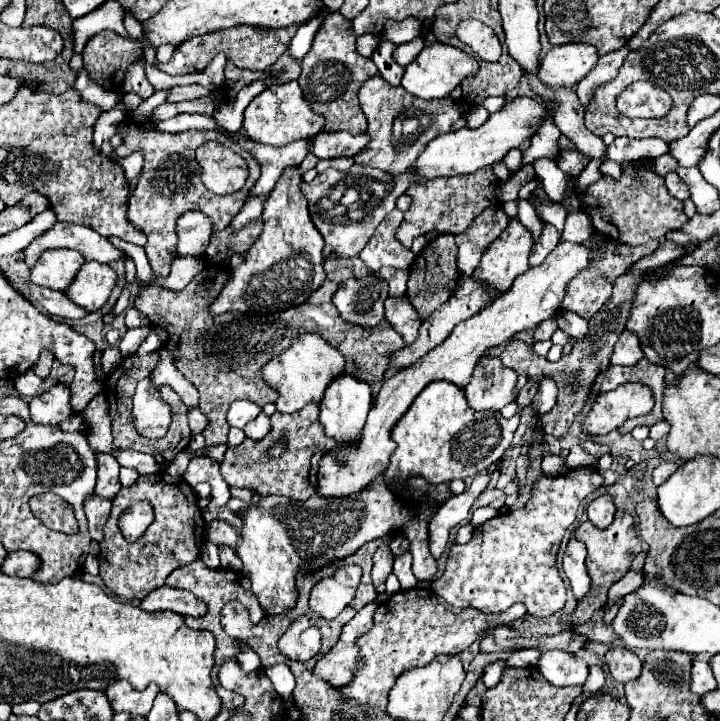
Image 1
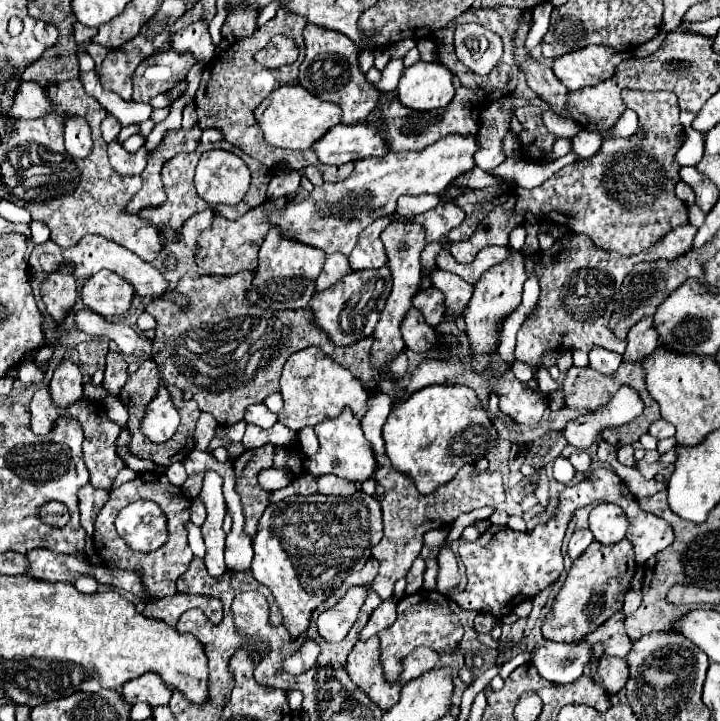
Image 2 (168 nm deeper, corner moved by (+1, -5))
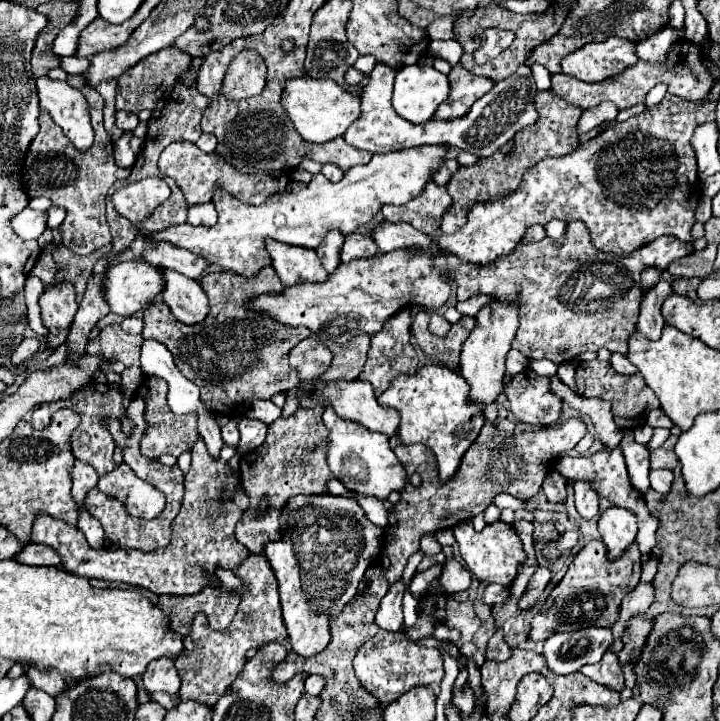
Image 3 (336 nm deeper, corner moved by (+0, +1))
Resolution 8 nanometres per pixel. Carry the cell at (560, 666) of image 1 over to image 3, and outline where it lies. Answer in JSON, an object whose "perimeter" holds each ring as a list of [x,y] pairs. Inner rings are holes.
{"perimeter":[[[578,629],[572,633],[554,633],[542,645],[546,665],[556,675],[576,673],[582,665],[598,663],[604,651],[612,645],[612,651],[620,651],[622,645],[612,639],[610,629]]]}

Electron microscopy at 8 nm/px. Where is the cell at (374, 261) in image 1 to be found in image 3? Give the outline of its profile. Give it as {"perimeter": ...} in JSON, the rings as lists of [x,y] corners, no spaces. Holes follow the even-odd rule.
{"perimeter":[[[354,233],[354,235],[346,237],[340,259],[344,263],[348,263],[348,261],[354,261],[354,259],[374,257],[374,255],[378,255],[378,245],[372,239],[372,235],[370,233]]]}

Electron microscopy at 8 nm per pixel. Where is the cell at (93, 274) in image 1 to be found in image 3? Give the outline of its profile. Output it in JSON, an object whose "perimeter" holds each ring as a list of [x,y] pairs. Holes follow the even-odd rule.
{"perimeter":[[[136,259],[136,261],[128,261],[128,263],[118,263],[108,267],[108,271],[104,273],[104,281],[102,281],[102,293],[104,299],[110,307],[112,313],[122,315],[122,317],[130,317],[136,311],[144,309],[148,303],[152,303],[154,295],[158,295],[162,291],[162,275],[156,267],[152,267],[150,263]]]}

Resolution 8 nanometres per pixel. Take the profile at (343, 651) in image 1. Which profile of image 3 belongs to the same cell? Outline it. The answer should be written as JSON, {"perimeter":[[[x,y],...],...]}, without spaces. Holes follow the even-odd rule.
{"perimeter":[[[380,629],[370,641],[366,641],[356,657],[354,657],[354,671],[362,687],[370,689],[372,695],[382,703],[388,705],[394,699],[398,699],[402,693],[416,685],[430,685],[440,683],[444,677],[444,657],[438,649],[420,647],[418,643],[410,643],[408,639],[402,639],[402,633]]]}

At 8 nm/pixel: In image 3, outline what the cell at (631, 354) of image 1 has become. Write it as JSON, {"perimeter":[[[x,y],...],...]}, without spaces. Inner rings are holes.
{"perimeter":[[[662,279],[662,283],[658,283],[654,287],[654,291],[648,291],[644,295],[644,301],[640,305],[640,315],[638,315],[636,329],[644,337],[648,337],[650,341],[658,341],[660,339],[660,333],[662,333],[662,327],[664,327],[664,319],[662,319],[660,307],[662,307],[662,301],[670,293],[672,293],[670,281],[668,279]]]}

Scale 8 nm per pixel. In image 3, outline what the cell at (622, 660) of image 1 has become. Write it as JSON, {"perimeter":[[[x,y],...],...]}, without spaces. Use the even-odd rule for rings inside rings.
{"perimeter":[[[608,651],[598,663],[582,667],[580,673],[584,673],[586,677],[594,679],[596,683],[602,683],[604,687],[610,687],[614,691],[622,691],[624,689],[624,675],[622,675],[622,669],[618,665],[616,653]]]}

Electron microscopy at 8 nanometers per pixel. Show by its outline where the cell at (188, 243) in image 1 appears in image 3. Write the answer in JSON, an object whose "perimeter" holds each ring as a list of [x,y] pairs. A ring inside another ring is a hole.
{"perimeter":[[[212,203],[194,205],[188,209],[188,223],[190,225],[214,225],[216,223],[216,209]]]}

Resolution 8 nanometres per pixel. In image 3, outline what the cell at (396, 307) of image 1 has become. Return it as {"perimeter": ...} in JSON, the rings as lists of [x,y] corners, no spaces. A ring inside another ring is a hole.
{"perimeter":[[[420,311],[420,313],[414,315],[412,333],[414,333],[414,339],[416,339],[418,347],[430,359],[436,359],[436,361],[440,361],[446,367],[456,371],[458,363],[460,363],[462,343],[468,339],[468,335],[470,335],[470,331],[474,327],[474,317],[464,315],[456,325],[452,325],[452,329],[448,331],[446,337],[432,335],[430,329],[428,329],[428,319],[430,319],[428,311]]]}

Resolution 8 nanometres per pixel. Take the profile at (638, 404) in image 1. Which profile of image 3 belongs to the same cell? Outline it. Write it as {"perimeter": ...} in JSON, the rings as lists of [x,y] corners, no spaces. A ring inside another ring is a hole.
{"perimeter":[[[568,417],[564,421],[560,421],[554,427],[542,427],[542,429],[534,429],[534,431],[522,431],[522,433],[504,433],[498,431],[492,423],[486,423],[478,435],[478,439],[474,441],[474,447],[470,447],[470,451],[466,451],[466,459],[462,459],[462,467],[458,469],[458,475],[450,481],[450,483],[438,483],[438,473],[436,473],[436,463],[434,463],[434,455],[430,455],[428,447],[418,445],[396,445],[394,453],[398,457],[398,461],[404,465],[406,469],[406,487],[400,493],[400,501],[394,505],[394,511],[388,513],[388,527],[384,529],[384,537],[382,537],[382,551],[380,551],[380,563],[384,569],[384,577],[386,581],[392,585],[402,577],[402,571],[408,563],[408,557],[414,555],[418,551],[420,539],[428,533],[434,533],[442,527],[450,529],[460,521],[468,521],[472,517],[476,517],[478,513],[484,511],[484,507],[488,507],[494,499],[494,495],[498,493],[510,493],[516,499],[528,499],[532,495],[538,493],[542,479],[546,477],[546,473],[550,471],[550,463],[552,459],[556,459],[560,453],[570,451],[582,437],[586,435],[586,423],[578,417]],[[418,473],[422,477],[420,487],[414,487],[410,483],[412,475]]]}

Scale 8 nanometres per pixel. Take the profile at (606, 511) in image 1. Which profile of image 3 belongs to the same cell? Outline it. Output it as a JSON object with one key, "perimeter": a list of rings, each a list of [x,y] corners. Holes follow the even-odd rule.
{"perimeter":[[[612,505],[600,515],[598,531],[602,535],[602,541],[608,547],[610,557],[618,557],[634,541],[636,519],[624,507]]]}

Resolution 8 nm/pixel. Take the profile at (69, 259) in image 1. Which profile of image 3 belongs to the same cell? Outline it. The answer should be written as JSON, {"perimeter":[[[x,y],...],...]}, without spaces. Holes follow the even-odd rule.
{"perimeter":[[[56,283],[40,295],[40,309],[42,309],[42,323],[48,327],[48,347],[56,349],[66,341],[70,331],[70,323],[76,315],[76,289],[72,283]]]}

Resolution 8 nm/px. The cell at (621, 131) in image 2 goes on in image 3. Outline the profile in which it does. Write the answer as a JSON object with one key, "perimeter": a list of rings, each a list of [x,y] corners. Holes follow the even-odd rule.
{"perimeter":[[[658,85],[658,87],[654,87],[654,89],[646,95],[646,101],[644,101],[646,107],[652,107],[652,105],[660,103],[664,95],[666,95],[666,85]]]}

